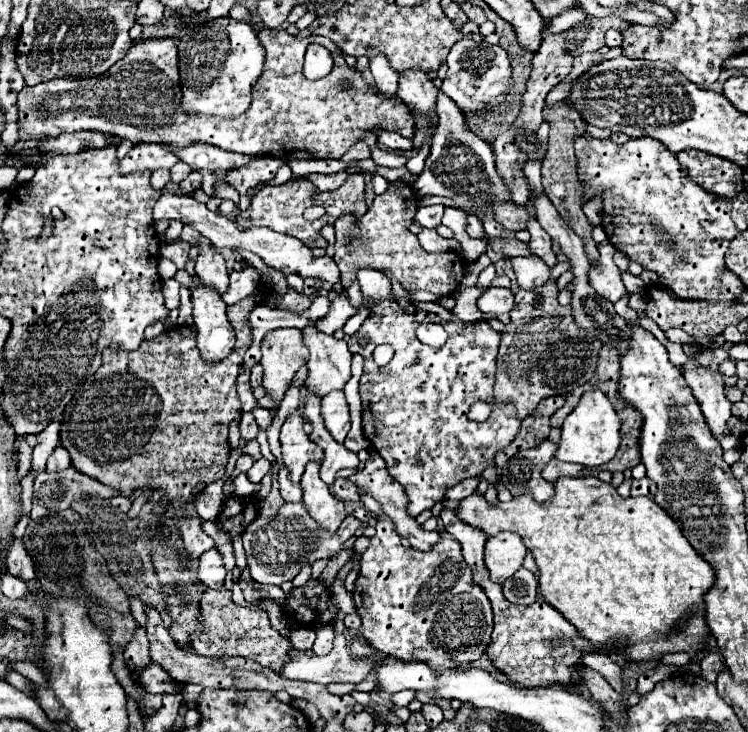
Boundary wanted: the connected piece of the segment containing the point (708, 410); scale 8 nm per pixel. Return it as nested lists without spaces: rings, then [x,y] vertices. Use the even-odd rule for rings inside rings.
[[[694,362],[684,364],[684,378],[692,388],[694,398],[706,418],[708,428],[716,440],[726,434],[726,424],[732,416],[732,402],[726,398],[726,386],[720,372],[698,366]]]

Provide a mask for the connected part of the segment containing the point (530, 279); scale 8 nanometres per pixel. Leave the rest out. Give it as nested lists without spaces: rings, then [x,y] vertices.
[[[526,256],[526,258],[510,258],[512,268],[516,272],[516,280],[524,290],[536,290],[550,278],[550,268],[542,258]]]

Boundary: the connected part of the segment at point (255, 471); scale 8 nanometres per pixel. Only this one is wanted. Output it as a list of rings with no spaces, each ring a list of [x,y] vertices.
[[[260,458],[254,462],[254,466],[248,470],[248,480],[250,482],[260,482],[270,470],[270,462],[266,458]]]

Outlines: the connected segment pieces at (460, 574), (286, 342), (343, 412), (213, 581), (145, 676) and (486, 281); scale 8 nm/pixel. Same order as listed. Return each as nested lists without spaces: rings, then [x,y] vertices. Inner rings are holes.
[[[362,494],[362,502],[368,510],[378,514],[378,524],[376,534],[370,538],[370,546],[362,554],[360,574],[352,592],[356,612],[362,616],[360,634],[372,648],[388,656],[402,660],[422,660],[436,670],[458,668],[458,664],[478,660],[490,644],[492,606],[484,590],[472,582],[472,570],[468,570],[468,564],[462,558],[460,544],[452,538],[440,536],[440,542],[428,552],[420,552],[412,546],[404,548],[394,524],[382,516],[380,504],[374,498],[366,498],[366,494]]]
[[[276,328],[270,330],[262,340],[264,366],[264,388],[276,400],[282,400],[284,390],[290,386],[294,374],[308,360],[308,350],[302,344],[298,328]]]
[[[332,390],[322,398],[322,418],[332,438],[336,442],[344,442],[350,430],[350,414],[342,390]]]
[[[216,548],[204,552],[200,556],[200,566],[198,566],[198,578],[202,580],[202,584],[206,584],[208,588],[220,588],[224,584],[226,578],[226,568],[222,564],[222,556]]]
[[[152,660],[140,672],[142,672],[140,674],[140,684],[150,694],[166,694],[166,692],[180,692],[182,690],[182,688],[176,688],[176,686],[172,688],[168,672],[164,668],[156,666],[156,662],[152,662]]]
[[[490,264],[490,266],[486,266],[482,272],[480,272],[480,276],[478,276],[478,284],[476,286],[482,286],[482,288],[486,288],[486,286],[490,286],[492,284],[492,280],[496,278],[496,266],[494,264]]]

